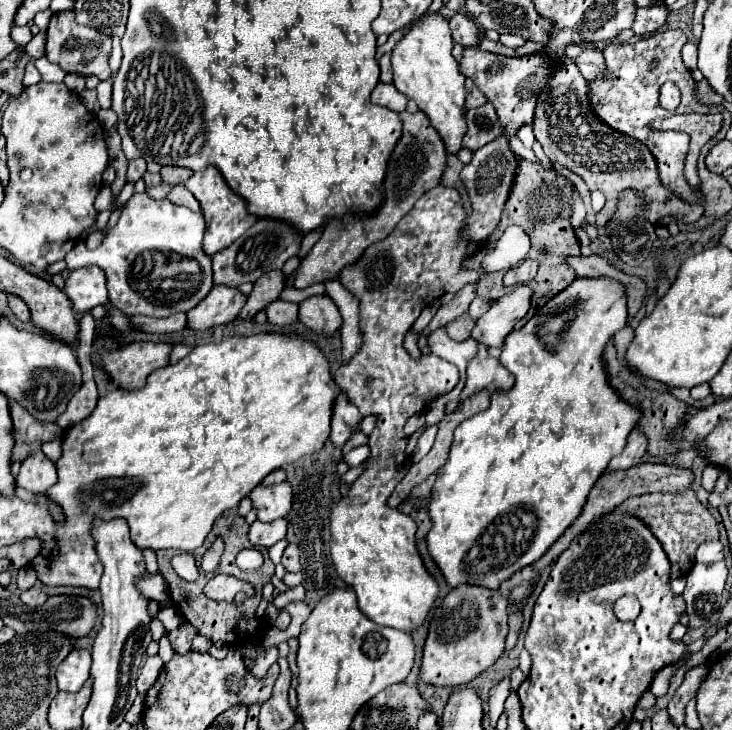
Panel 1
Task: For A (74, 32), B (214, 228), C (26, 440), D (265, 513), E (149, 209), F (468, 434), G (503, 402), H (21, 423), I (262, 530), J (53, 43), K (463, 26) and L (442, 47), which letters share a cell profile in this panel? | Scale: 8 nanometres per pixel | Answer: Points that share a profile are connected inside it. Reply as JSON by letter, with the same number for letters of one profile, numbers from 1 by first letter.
{"A":1,"B":2,"C":3,"D":4,"E":5,"F":6,"G":6,"H":3,"I":7,"J":1,"K":8,"L":9}

